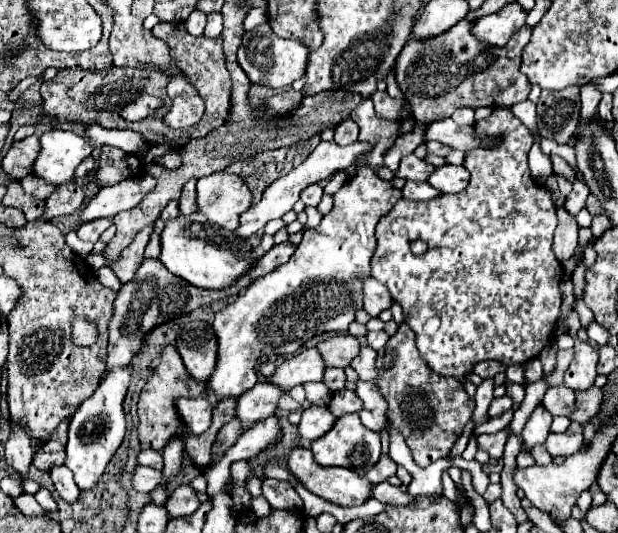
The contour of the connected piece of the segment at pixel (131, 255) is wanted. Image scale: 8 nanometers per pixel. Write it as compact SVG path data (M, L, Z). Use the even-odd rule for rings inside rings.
M152 225L144 227L136 235L132 245L126 251L122 251L118 263L114 263L114 273L120 277L122 283L128 283L134 277L134 273L138 269L138 263L144 259L144 247L146 247L146 243L150 239L150 233L152 233Z

